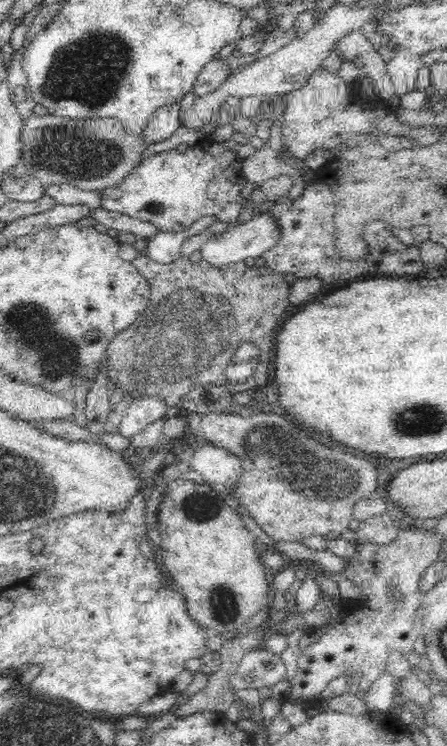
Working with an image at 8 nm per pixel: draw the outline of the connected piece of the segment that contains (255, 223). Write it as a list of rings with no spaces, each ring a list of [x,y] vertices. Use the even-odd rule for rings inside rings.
[[[258,213],[251,220],[238,222],[231,228],[221,233],[212,235],[200,247],[201,260],[210,263],[216,268],[226,268],[230,264],[242,262],[245,258],[258,258],[267,250],[270,250],[280,238],[280,229],[275,218],[271,214]]]

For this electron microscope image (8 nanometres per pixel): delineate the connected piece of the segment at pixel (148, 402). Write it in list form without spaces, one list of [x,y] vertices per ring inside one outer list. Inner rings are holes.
[[[149,395],[132,399],[122,412],[119,433],[124,438],[134,438],[140,430],[144,430],[152,422],[165,419],[167,408],[162,396]]]

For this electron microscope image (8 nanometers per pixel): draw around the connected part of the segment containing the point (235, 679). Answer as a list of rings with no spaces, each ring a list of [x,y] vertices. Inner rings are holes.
[[[258,648],[244,654],[235,673],[229,682],[235,691],[272,687],[286,676],[286,664],[280,655]]]

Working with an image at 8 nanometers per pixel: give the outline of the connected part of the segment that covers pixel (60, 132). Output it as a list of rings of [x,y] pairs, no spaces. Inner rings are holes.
[[[33,114],[23,121],[19,162],[24,163],[45,188],[68,183],[86,191],[102,191],[125,179],[142,162],[140,156],[148,147],[143,138],[142,134],[127,133],[116,118],[79,120]]]

